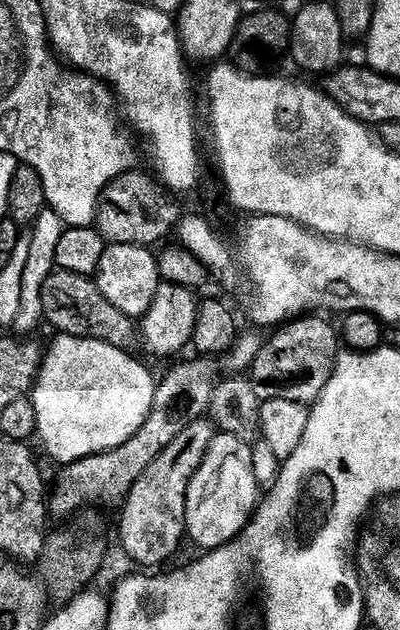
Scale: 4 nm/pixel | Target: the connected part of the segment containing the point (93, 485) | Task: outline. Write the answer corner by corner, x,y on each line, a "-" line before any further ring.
194,358
178,364
166,377
161,377
160,383
154,389
154,409
148,414
144,426
111,452
98,452
83,460
77,460
65,465
61,469
58,481
52,484
52,491
48,496
48,512
51,517
59,516
66,520
85,508
110,508
121,505
126,495
136,486
138,479
160,458
172,441
176,439
180,430
188,427
192,421
201,420
209,413
212,394
218,389
219,361
214,358

